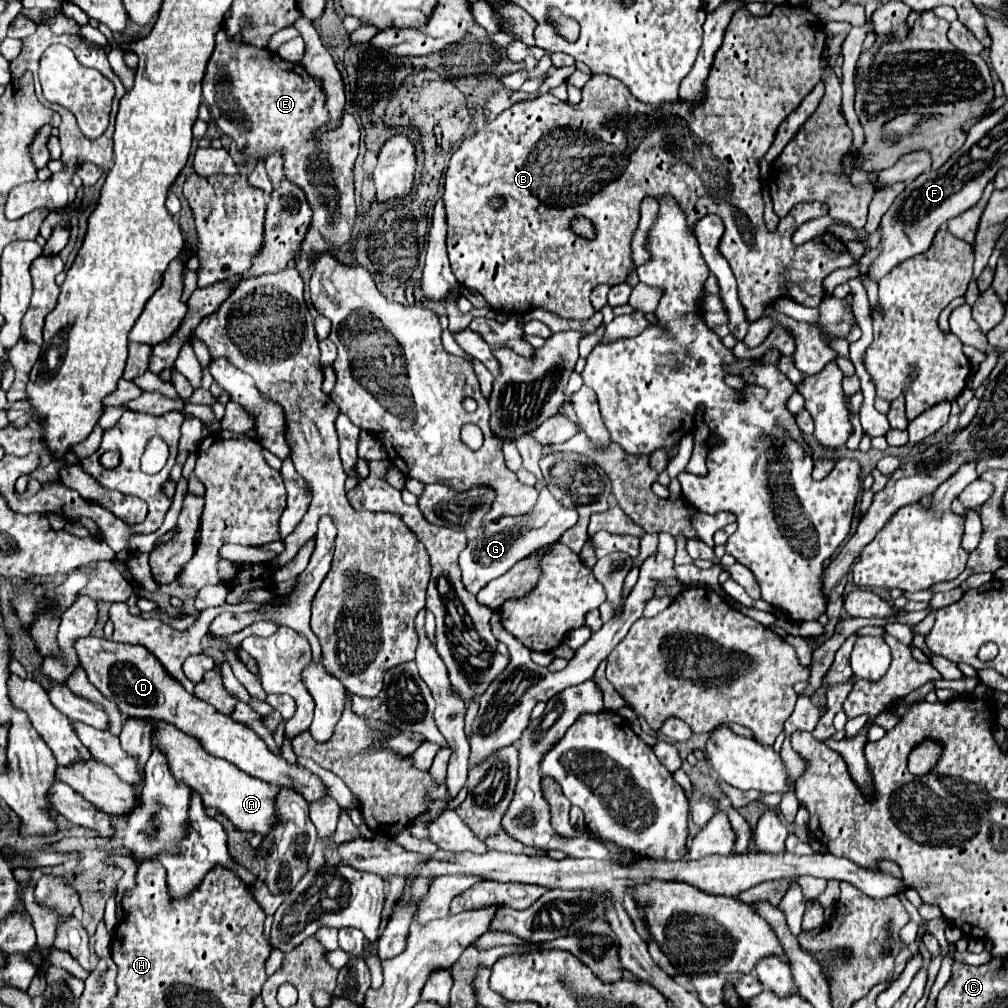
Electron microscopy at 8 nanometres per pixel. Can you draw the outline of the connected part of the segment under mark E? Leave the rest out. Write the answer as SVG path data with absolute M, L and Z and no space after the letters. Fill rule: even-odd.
M219 32L215 36L215 50L209 58L203 80L203 102L207 104L215 124L237 142L239 152L255 160L267 160L273 152L279 152L285 166L285 178L299 186L311 204L313 228L317 228L331 244L349 242L351 228L355 224L353 164L359 154L361 128L349 112L343 112L339 126L317 134L323 126L329 124L325 90L319 78L309 74L299 62L285 62L271 50L259 50L255 46L235 46L235 42L227 42L227 36Z

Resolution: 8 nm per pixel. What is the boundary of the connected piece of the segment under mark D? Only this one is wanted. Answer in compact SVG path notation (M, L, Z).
M87 636L83 638L83 642L79 642L79 646L75 646L75 650L79 650L79 660L83 670L87 672L89 682L105 698L117 702L125 716L147 716L171 722L179 730L197 736L203 742L203 748L209 750L209 754L235 764L237 768L255 778L261 778L267 784L295 790L307 802L317 802L327 796L327 788L319 776L299 764L287 762L283 756L273 754L251 728L233 720L231 716L219 714L211 704L187 694L183 686L179 686L179 682L175 682L163 670L163 666L159 666L159 662L155 662L153 654L147 654L147 650L143 650L143 646L119 644L113 640Z

